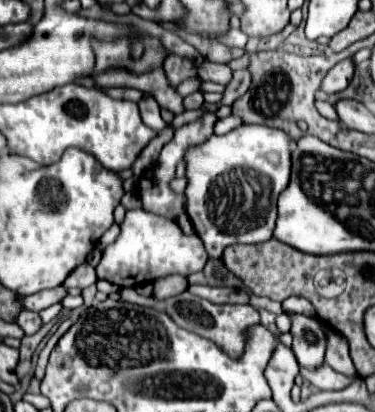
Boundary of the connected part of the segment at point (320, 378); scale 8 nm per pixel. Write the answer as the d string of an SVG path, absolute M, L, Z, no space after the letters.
M322 365L318 369L309 370L304 367L300 368L300 373L296 379L295 384L301 386L303 379L309 381L312 385L316 385L318 389L328 389L328 391L338 391L338 389L344 389L348 387L352 381L358 379L358 375L342 375L334 369L330 369L330 365Z

